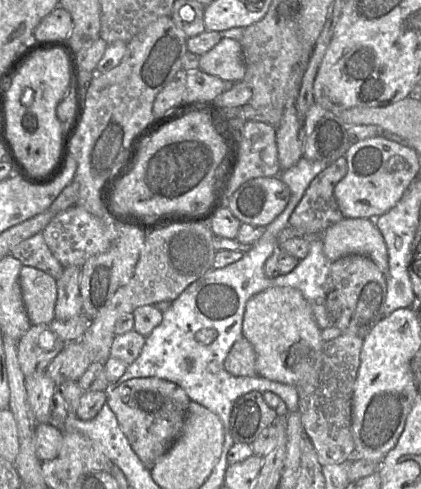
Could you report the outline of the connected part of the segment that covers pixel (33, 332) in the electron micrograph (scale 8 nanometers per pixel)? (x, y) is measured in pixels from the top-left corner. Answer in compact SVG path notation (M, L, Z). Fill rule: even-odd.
M33 324L17 342L18 361L24 376L46 372L56 355L65 347L50 324Z

